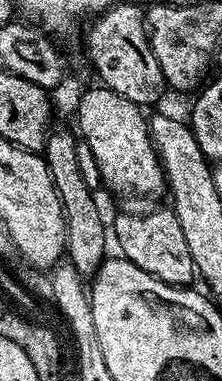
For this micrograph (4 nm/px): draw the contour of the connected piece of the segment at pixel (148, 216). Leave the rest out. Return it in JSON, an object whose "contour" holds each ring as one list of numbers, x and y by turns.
{"contour":[[171,208,128,209,125,213,117,215,116,222,113,225,111,222,110,229,114,234,115,244,116,241,120,244,119,252,127,261,134,263,134,267,142,267,142,271,146,271,150,275,162,279,162,283,166,283,167,285,188,287,197,280,196,264,194,263,194,259,190,259,190,247,186,247,186,238,182,235,182,226,178,223,176,214,172,212]]}

